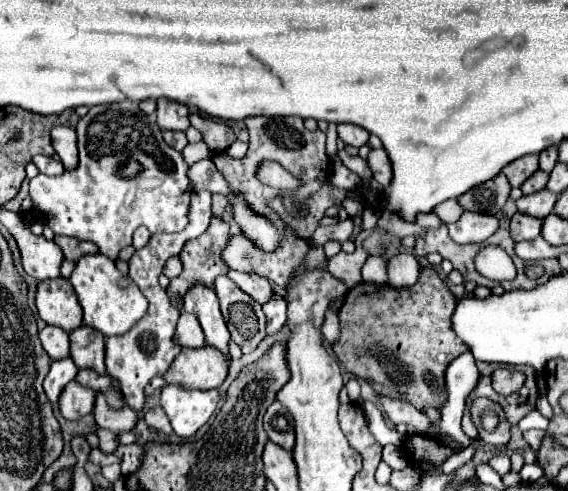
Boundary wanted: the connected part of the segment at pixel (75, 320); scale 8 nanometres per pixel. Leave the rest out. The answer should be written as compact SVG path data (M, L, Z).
M65 278L43 280L37 284L35 304L39 316L51 326L81 326L83 308L71 288L71 282Z

